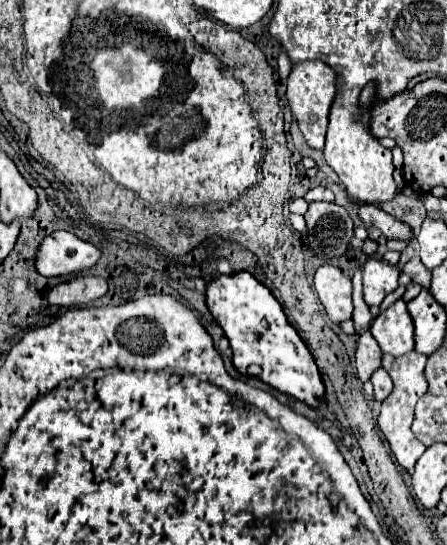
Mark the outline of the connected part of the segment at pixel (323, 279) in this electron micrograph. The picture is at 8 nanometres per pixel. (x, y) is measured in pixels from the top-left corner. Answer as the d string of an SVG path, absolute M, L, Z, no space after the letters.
M323 264L315 272L315 292L325 306L327 318L333 324L341 324L351 318L351 280L331 264Z

